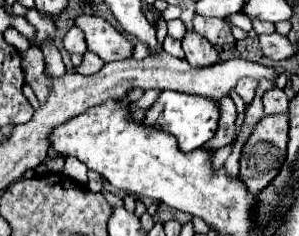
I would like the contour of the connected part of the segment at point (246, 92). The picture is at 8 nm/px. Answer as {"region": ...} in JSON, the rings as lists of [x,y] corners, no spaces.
{"region":[[[242,79],[242,81],[238,81],[238,85],[236,85],[236,93],[242,97],[242,101],[246,103],[246,105],[250,105],[252,103],[252,99],[254,99],[254,91],[256,91],[256,81],[254,79]]]}

